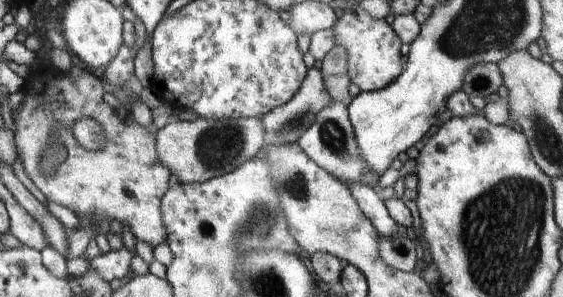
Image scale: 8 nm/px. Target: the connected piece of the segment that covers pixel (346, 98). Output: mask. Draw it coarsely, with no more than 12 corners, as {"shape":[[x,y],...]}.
{"shape":[[334,45],[322,59],[324,86],[334,101],[353,99],[347,50]]}

